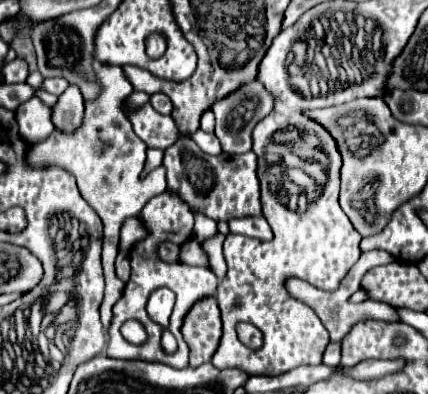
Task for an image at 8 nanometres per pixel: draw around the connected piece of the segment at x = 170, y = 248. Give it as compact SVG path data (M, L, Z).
M160 242L158 244L158 256L164 262L180 262L178 260L178 246L174 242Z

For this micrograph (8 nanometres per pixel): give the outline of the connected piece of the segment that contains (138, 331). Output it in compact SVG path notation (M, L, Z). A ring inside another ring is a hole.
M128 320L121 327L123 337L130 343L139 345L147 340L147 333L140 322Z

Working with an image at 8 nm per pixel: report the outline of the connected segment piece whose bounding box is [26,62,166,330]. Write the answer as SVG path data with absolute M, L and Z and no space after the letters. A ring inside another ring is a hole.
M94 62L94 70L96 76L100 78L100 84L104 84L104 94L96 98L96 102L86 102L84 124L74 134L54 130L50 138L46 138L44 142L30 146L26 158L32 168L60 166L66 172L70 172L78 182L80 194L94 208L94 212L100 216L104 224L102 268L106 278L106 292L104 292L104 302L100 306L100 314L104 330L108 330L112 320L112 306L120 300L124 290L124 282L114 274L120 226L126 218L138 216L152 196L158 196L166 190L166 178L162 166L150 172L148 176L142 176L148 146L140 142L140 138L132 130L130 120L122 112L122 102L134 92L132 84L124 76L124 70L120 66L106 66L100 62Z

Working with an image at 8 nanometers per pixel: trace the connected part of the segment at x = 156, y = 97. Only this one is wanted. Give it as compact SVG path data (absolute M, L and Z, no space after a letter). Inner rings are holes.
M160 92L150 96L150 104L152 104L154 110L160 112L160 114L170 114L170 112L172 112L172 102L170 102L170 98L164 96L164 94L160 94Z

